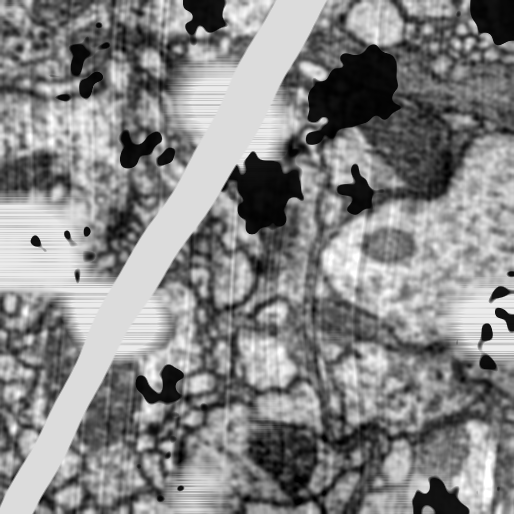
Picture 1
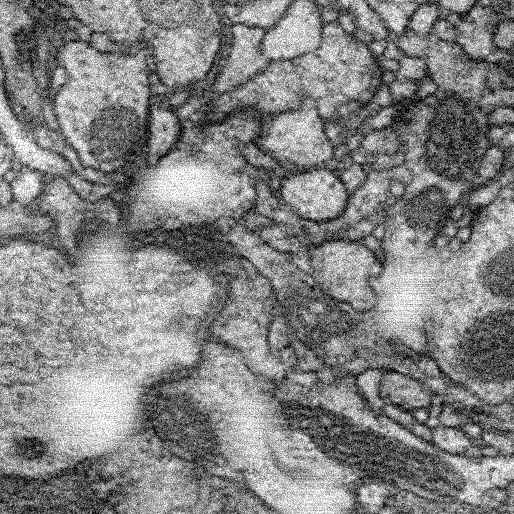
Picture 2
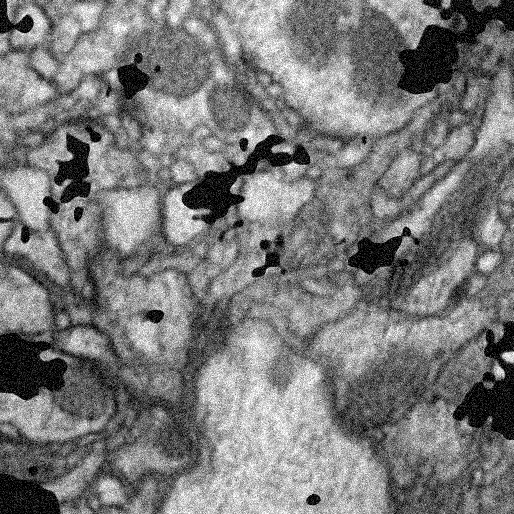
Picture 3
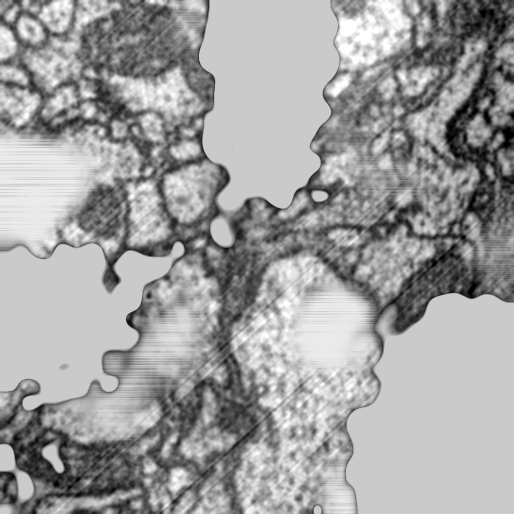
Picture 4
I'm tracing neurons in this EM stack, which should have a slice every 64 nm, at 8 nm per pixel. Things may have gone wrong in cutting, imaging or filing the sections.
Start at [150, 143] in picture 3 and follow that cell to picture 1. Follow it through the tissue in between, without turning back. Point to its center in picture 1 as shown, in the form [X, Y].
[198, 385]

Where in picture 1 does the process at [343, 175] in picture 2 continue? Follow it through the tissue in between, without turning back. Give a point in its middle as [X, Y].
[223, 350]

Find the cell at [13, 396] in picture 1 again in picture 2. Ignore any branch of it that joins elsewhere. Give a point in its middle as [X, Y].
[506, 114]

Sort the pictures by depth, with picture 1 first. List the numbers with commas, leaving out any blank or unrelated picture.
1, 4, 3, 2

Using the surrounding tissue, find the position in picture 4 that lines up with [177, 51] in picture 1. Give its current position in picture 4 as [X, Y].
[470, 105]

